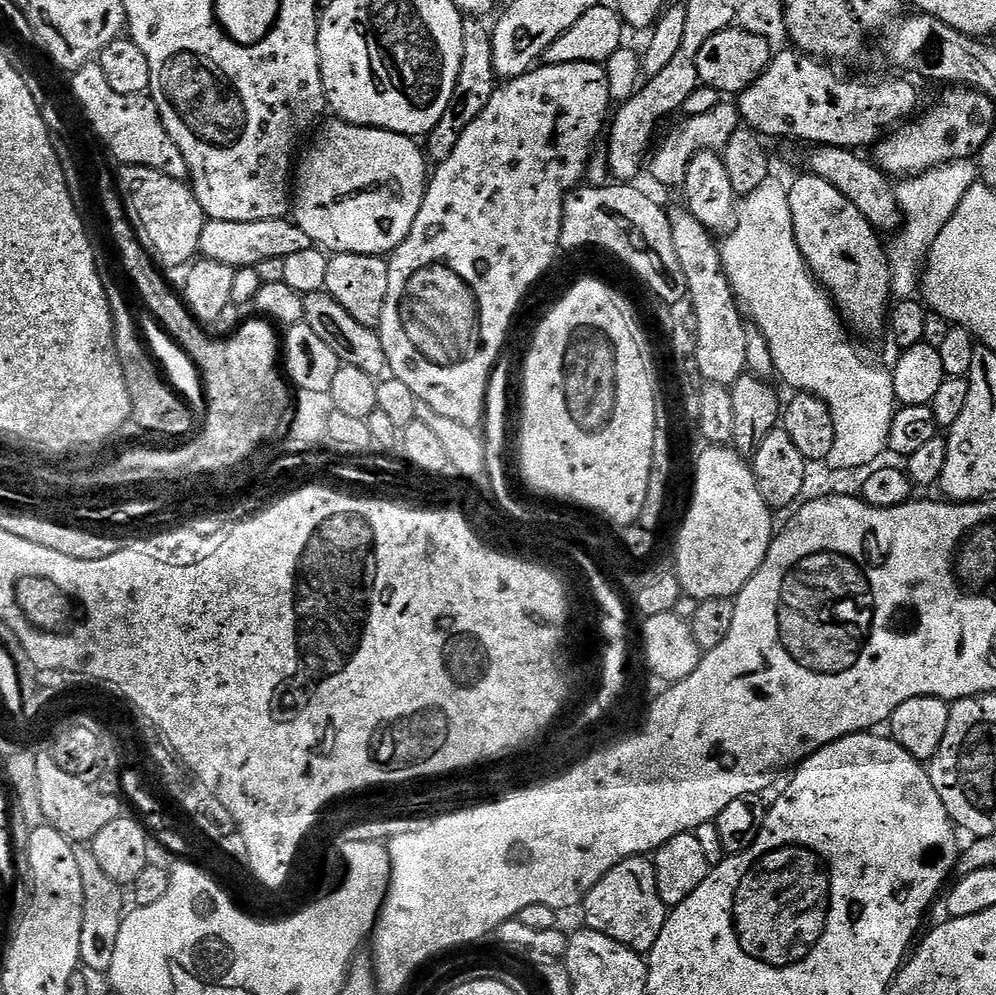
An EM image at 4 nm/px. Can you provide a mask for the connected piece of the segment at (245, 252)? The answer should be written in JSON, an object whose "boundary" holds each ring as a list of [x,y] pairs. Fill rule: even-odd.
{"boundary":[[[291,219],[263,220],[262,222],[222,222],[208,220],[202,230],[199,255],[205,260],[222,262],[231,268],[264,266],[267,260],[283,262],[290,254],[313,247],[310,234],[299,228]]]}

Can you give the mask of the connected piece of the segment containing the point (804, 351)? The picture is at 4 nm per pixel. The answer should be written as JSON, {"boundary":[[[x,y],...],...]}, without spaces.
{"boundary":[[[776,178],[762,182],[758,190],[743,197],[736,223],[724,238],[720,244],[724,273],[728,275],[743,311],[750,317],[751,323],[758,326],[758,330],[770,344],[770,354],[774,354],[776,376],[784,379],[790,387],[796,388],[792,390],[797,393],[809,392],[812,396],[822,398],[830,406],[836,441],[828,455],[827,467],[832,467],[836,472],[852,472],[855,468],[867,469],[875,465],[879,461],[876,459],[882,454],[885,455],[892,415],[898,407],[892,373],[887,367],[879,368],[874,361],[864,357],[863,350],[852,341],[853,333],[842,319],[835,300],[818,283],[816,275],[810,271],[808,263],[802,258],[802,250],[798,250],[798,242],[794,238],[788,188],[780,185]]]}

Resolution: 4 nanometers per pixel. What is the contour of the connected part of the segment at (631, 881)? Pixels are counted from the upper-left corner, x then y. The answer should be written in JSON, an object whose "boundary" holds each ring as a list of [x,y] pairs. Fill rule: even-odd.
{"boundary":[[[631,856],[618,862],[614,870],[607,872],[585,894],[582,911],[587,927],[598,930],[598,934],[606,934],[606,938],[614,938],[614,942],[622,942],[622,946],[635,952],[647,954],[652,951],[654,942],[658,942],[670,908],[658,894],[655,863],[648,856]]]}

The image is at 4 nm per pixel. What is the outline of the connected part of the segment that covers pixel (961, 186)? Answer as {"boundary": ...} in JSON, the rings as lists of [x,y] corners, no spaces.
{"boundary":[[[971,159],[952,160],[899,181],[896,197],[900,203],[902,227],[898,232],[900,237],[893,242],[892,248],[890,244],[886,252],[892,270],[892,290],[897,297],[912,298],[917,295],[922,280],[922,265],[928,259],[928,251],[934,246],[938,234],[942,234],[942,226],[946,226],[954,210],[958,210],[962,198],[966,198],[966,190],[976,183],[978,168]]]}

